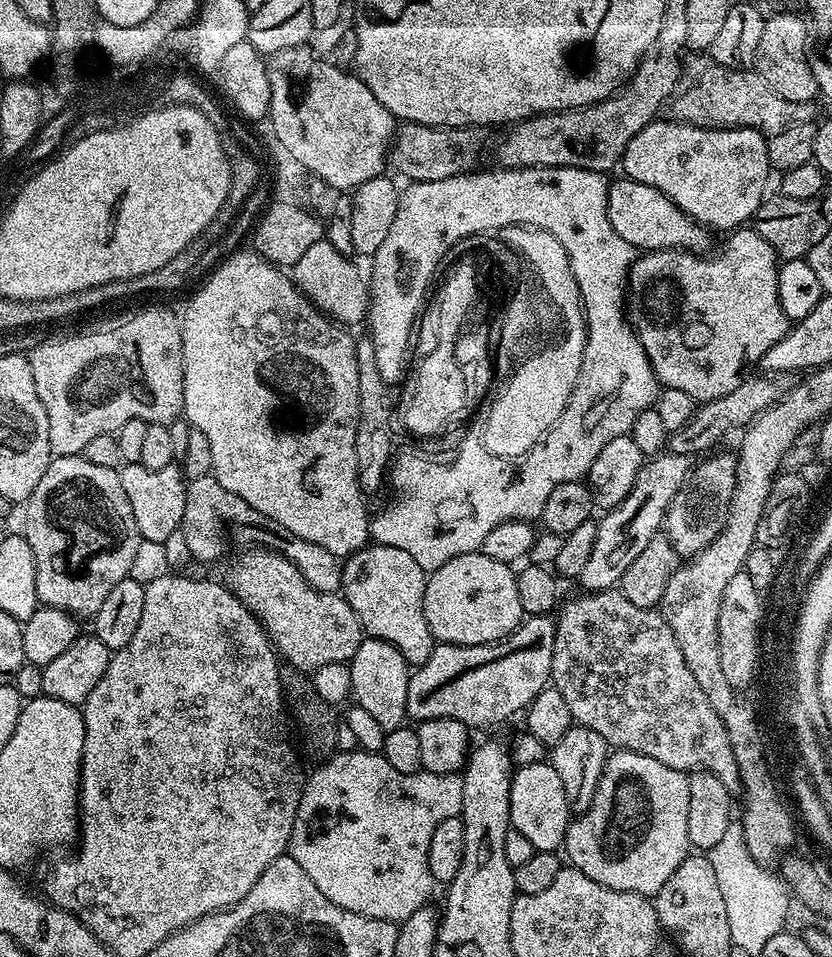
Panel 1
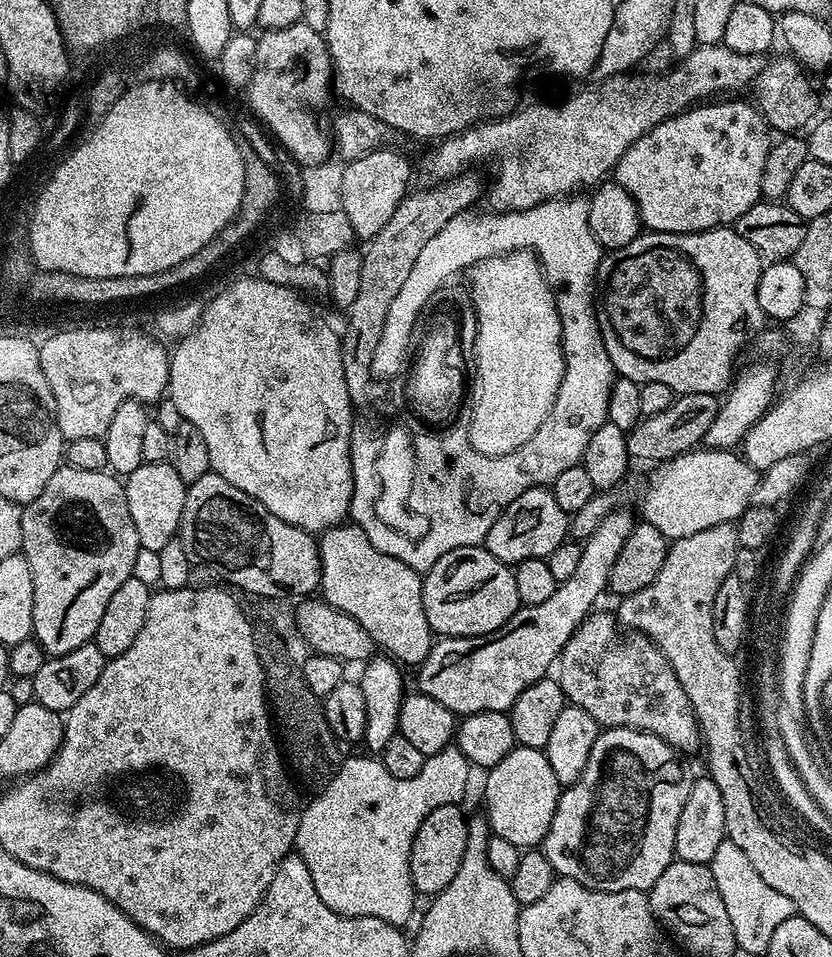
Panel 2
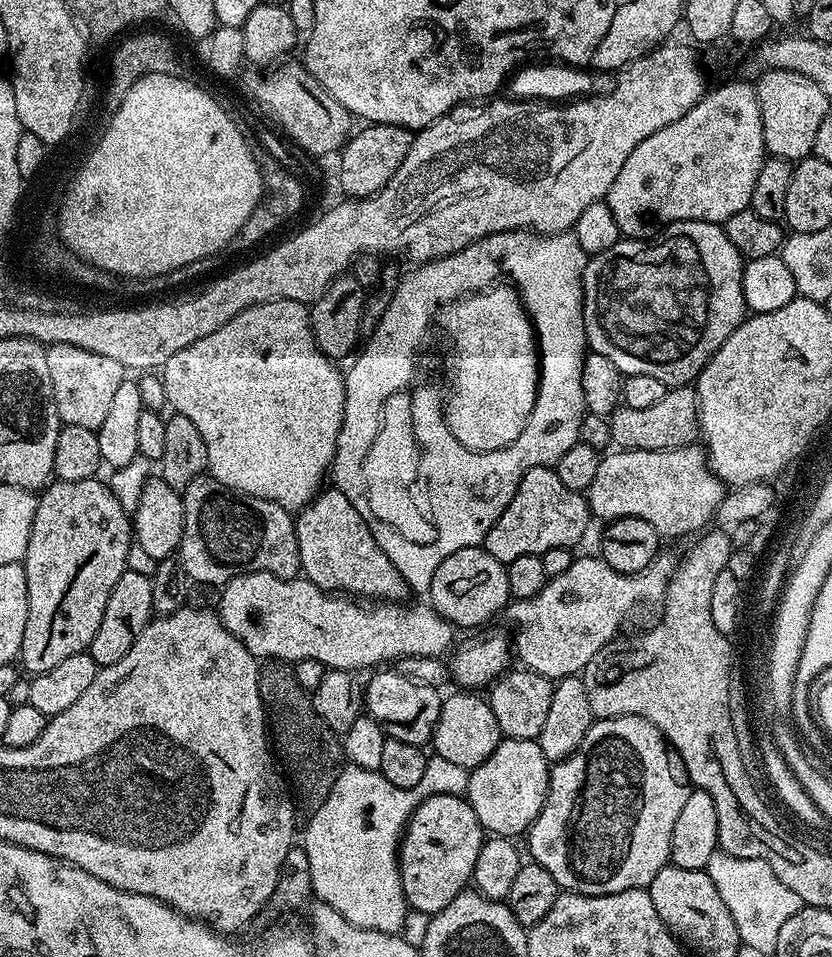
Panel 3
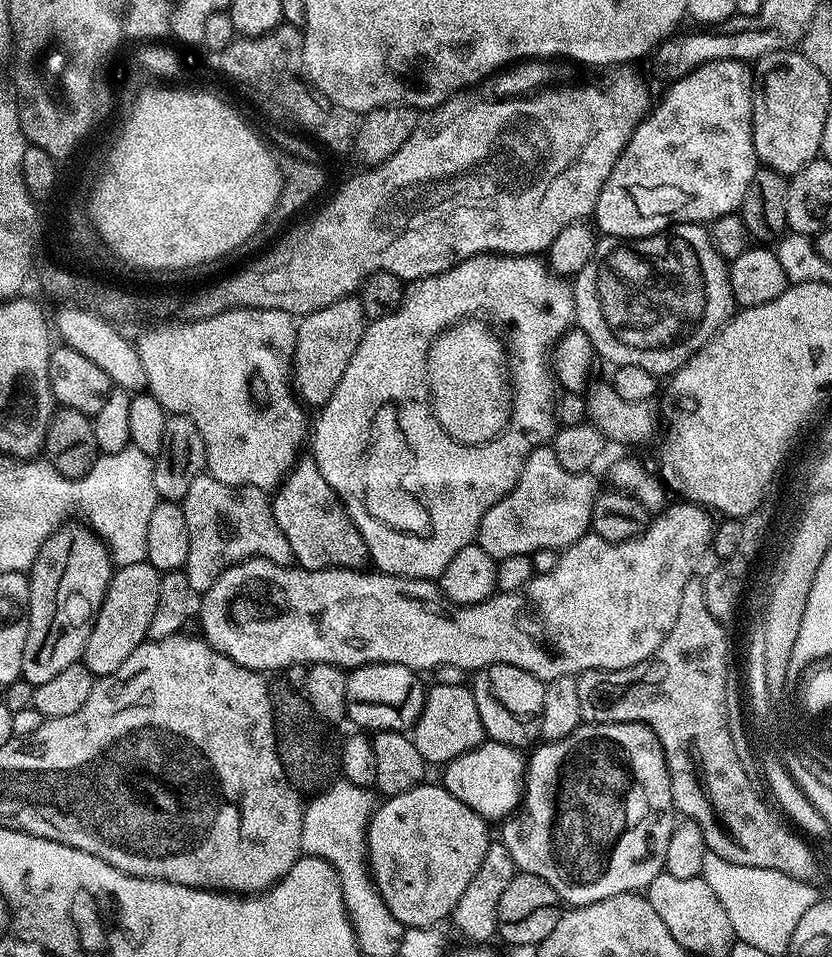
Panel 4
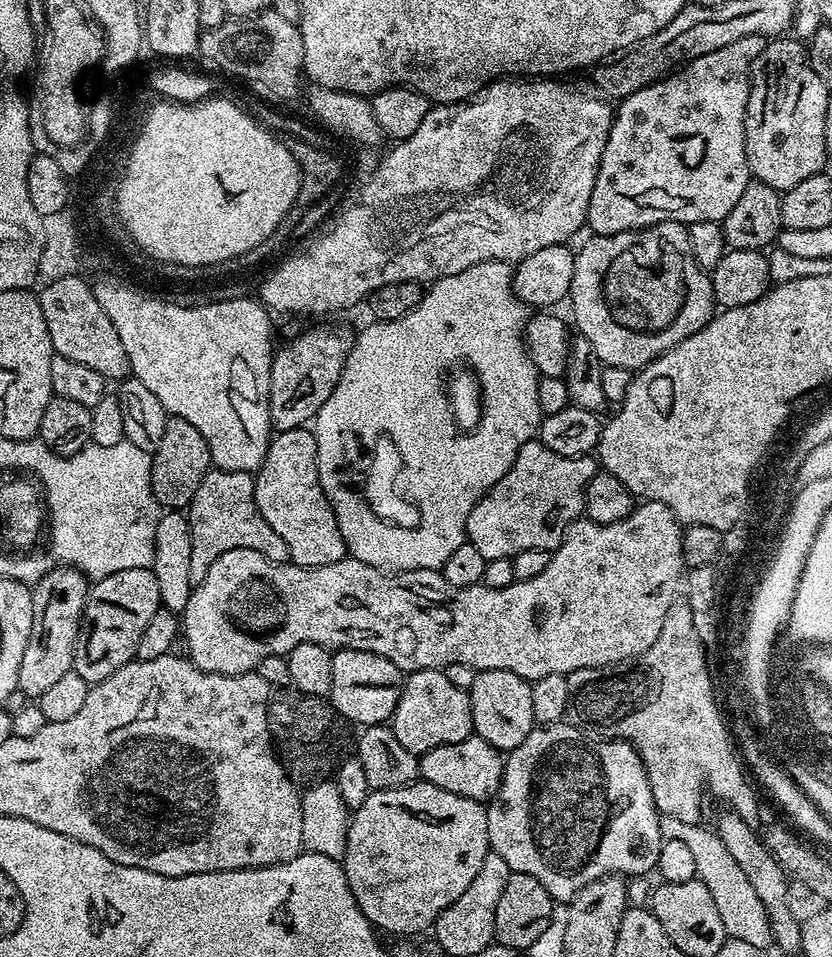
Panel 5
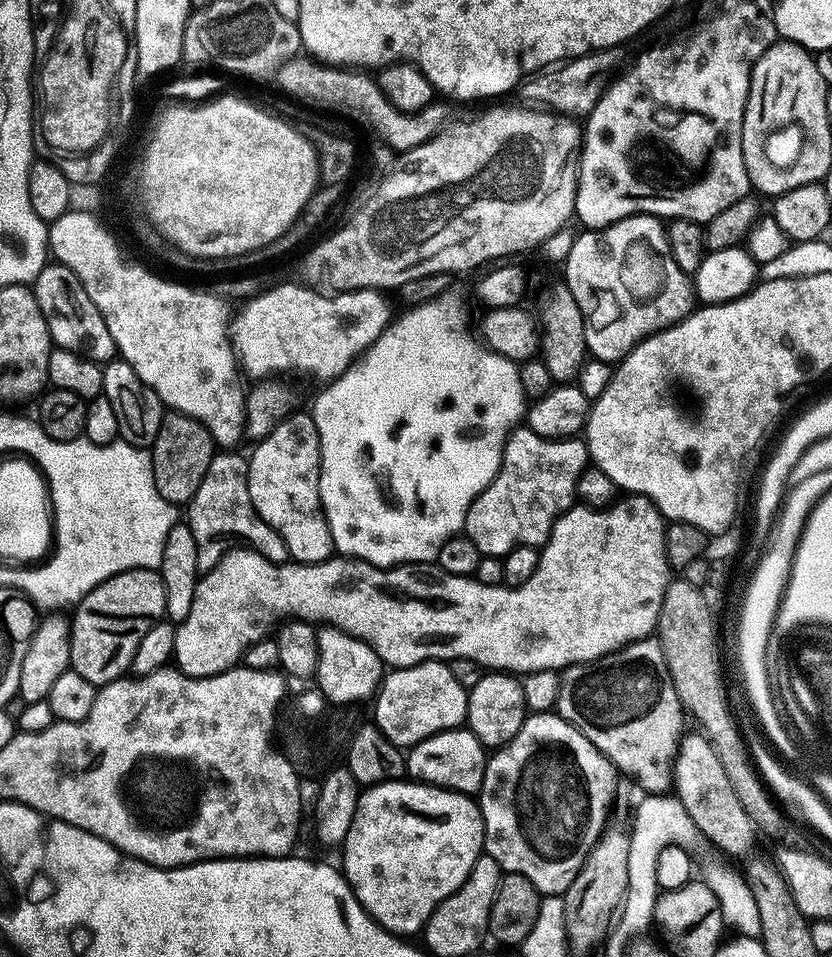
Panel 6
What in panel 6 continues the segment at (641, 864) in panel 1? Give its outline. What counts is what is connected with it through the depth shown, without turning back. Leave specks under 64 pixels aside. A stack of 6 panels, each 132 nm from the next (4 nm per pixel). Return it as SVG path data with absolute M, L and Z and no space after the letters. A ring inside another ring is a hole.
M551 711L537 712L529 715L524 721L524 725L514 734L514 738L503 748L495 749L487 757L484 766L484 781L478 793L478 803L480 813L484 819L484 846L487 855L492 856L504 872L513 872L522 874L522 878L530 878L530 882L544 896L560 896L563 894L572 882L575 876L583 868L592 847L598 842L601 832L604 831L607 818L608 806L612 800L612 790L616 784L617 769L613 768L610 761L606 759L595 746L587 740L577 728L570 722L566 722L559 714L553 714Z

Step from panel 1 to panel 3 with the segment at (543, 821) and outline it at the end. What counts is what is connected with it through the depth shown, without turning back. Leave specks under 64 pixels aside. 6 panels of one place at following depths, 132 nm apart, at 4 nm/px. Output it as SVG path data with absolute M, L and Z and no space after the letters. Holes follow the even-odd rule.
M501 739L500 744L494 750L494 754L490 754L490 758L486 758L486 762L482 762L477 768L471 769L468 774L466 799L485 833L509 838L523 837L538 818L538 814L546 802L549 771L550 761L543 756L536 740Z

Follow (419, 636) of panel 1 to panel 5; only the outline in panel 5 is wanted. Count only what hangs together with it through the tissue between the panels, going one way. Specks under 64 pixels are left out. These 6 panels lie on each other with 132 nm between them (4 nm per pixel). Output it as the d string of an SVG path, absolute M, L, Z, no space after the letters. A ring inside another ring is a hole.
M311 427L276 432L268 444L266 458L259 470L255 472L254 479L256 481L254 498L258 510L262 518L270 522L270 527L277 532L278 538L286 542L288 559L291 563L303 568L330 566L330 562L338 562L348 556L348 547L342 538L342 530L338 530L336 515L320 485L316 461L316 433Z

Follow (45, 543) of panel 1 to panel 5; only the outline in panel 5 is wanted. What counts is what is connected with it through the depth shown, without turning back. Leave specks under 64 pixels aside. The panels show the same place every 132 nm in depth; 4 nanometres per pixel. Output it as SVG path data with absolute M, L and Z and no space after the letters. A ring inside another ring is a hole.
M53 567L35 581L34 626L26 642L26 654L22 654L22 666L18 670L17 689L30 698L39 698L62 674L72 671L72 655L80 633L80 619L84 616L84 603L88 601L89 577L79 568Z

